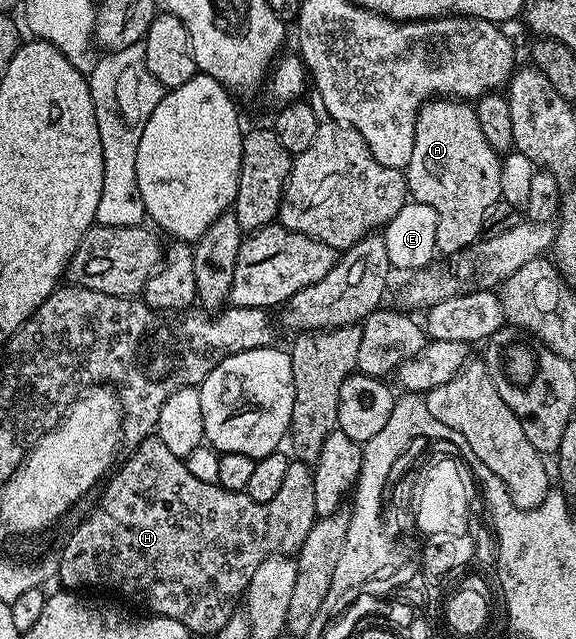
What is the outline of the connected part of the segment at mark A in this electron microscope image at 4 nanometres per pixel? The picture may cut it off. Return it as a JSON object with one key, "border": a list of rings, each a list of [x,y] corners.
{"border":[[[430,99],[422,104],[415,123],[415,147],[411,147],[411,159],[403,172],[408,196],[419,203],[427,203],[427,207],[435,211],[435,243],[438,254],[464,253],[477,244],[482,236],[481,228],[484,227],[493,204],[501,201],[500,170],[501,157],[493,150],[491,143],[487,143],[487,138],[479,127],[477,110],[468,100]]]}

